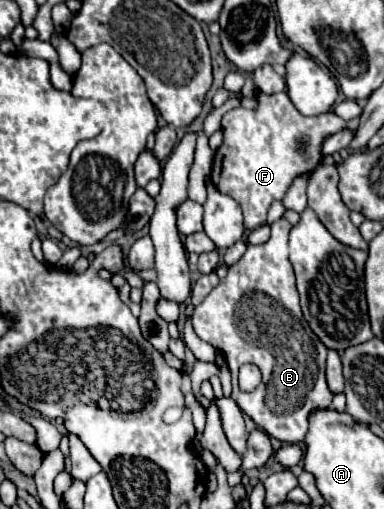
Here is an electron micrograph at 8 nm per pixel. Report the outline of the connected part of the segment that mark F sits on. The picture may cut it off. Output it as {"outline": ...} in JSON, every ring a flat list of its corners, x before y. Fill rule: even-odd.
{"outline":[[256,90,254,110,238,106,222,116,224,142,214,154,210,178,222,194,232,196,240,204,246,230,254,230,266,224,266,212,272,200,284,198,292,178,318,166,322,158,322,142,344,128,346,122,334,112,308,118,294,108,286,92,268,96]]}

